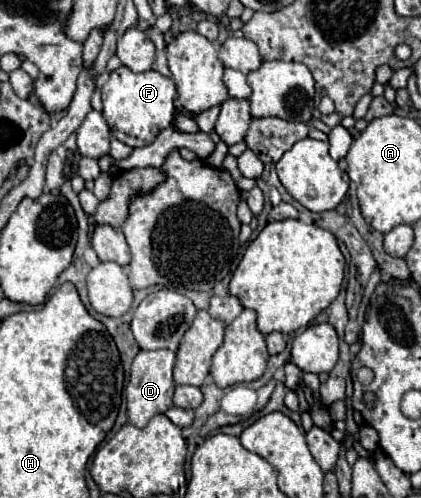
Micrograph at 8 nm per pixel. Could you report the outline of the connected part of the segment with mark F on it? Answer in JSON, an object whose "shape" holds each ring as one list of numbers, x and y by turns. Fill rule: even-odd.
{"shape":[[121,65,119,69,111,71,109,79,103,83,101,99,103,117,107,119,111,135,129,147,145,147,153,143,153,139,173,123,175,83,157,71,133,73]]}

